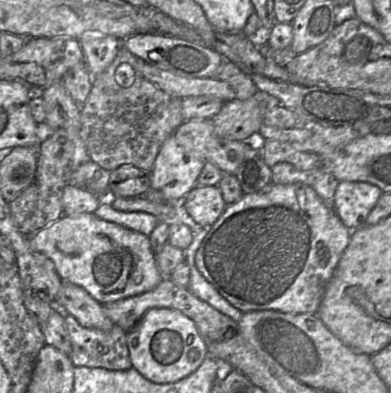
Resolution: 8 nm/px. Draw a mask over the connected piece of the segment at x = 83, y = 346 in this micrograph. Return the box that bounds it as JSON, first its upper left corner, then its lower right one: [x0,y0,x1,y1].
[64,314,132,370]

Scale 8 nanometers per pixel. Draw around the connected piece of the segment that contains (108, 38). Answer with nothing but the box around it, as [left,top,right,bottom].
[78,32,121,77]

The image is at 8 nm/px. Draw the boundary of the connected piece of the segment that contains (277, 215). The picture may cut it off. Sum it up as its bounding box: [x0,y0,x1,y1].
[195,183,351,314]

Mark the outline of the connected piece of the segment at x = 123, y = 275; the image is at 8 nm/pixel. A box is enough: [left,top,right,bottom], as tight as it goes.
[30,213,163,304]

